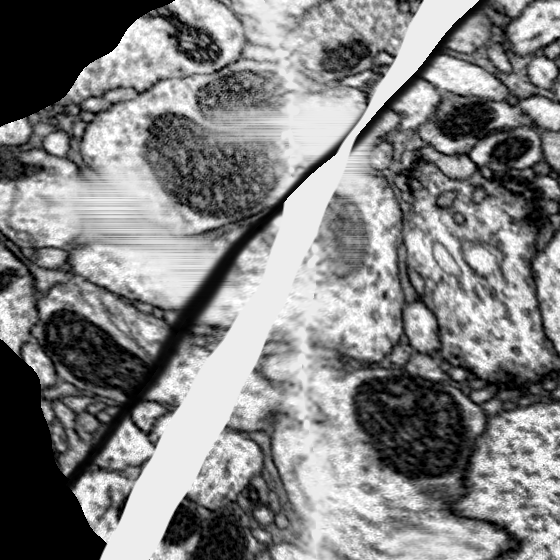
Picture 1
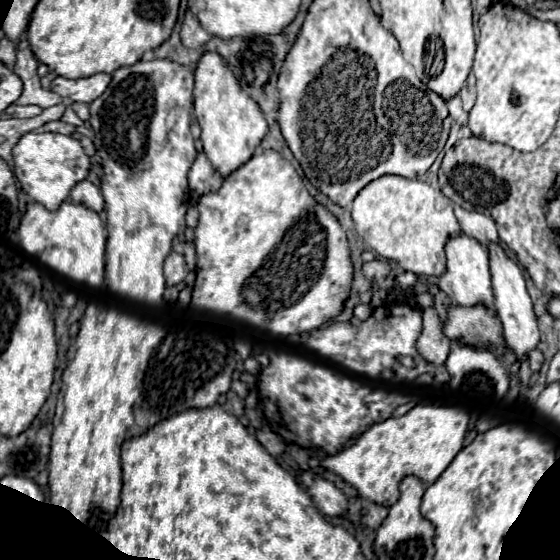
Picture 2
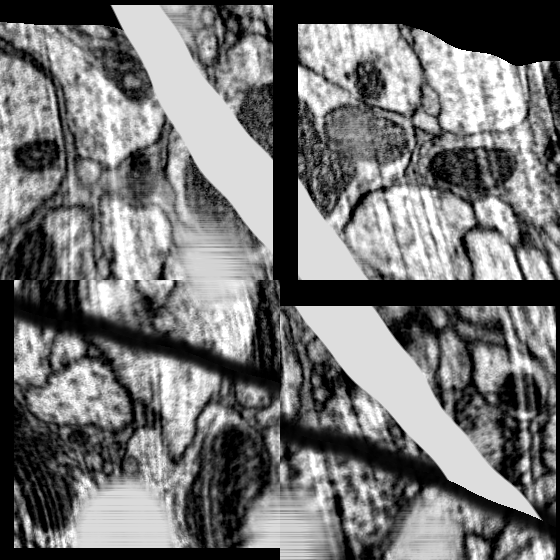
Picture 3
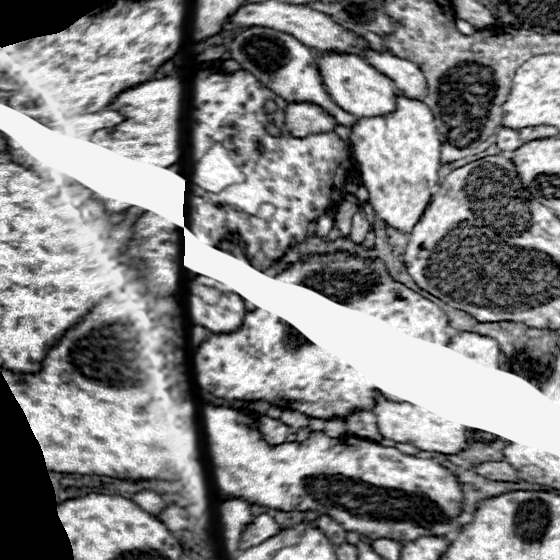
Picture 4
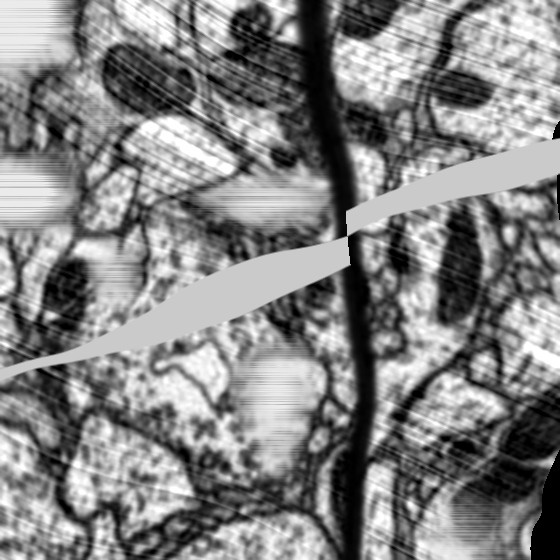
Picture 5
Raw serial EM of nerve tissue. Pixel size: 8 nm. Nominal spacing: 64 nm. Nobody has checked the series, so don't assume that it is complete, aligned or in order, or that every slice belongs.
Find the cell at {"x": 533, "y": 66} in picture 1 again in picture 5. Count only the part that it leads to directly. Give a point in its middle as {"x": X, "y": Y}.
{"x": 22, "y": 242}

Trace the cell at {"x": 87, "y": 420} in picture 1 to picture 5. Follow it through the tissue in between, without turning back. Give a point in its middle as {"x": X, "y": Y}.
{"x": 528, "y": 279}

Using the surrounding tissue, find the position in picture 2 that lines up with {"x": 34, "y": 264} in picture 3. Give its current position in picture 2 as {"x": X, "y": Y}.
{"x": 137, "y": 99}

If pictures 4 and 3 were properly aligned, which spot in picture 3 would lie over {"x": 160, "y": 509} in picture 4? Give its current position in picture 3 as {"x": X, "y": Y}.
{"x": 103, "y": 478}

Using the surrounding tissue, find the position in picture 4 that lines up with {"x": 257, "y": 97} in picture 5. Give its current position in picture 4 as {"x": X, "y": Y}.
{"x": 471, "y": 205}

